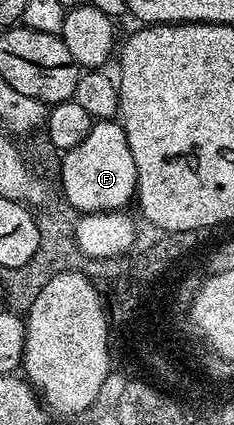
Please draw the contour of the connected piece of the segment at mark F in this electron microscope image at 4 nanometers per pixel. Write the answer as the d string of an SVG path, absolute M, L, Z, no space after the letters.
M118 119L95 120L91 125L88 136L73 150L62 153L63 170L59 180L63 183L63 196L72 204L70 207L76 213L106 212L115 214L118 208L136 199L139 187L137 186L137 162L133 162L133 150L129 150L129 138L125 138L125 130Z

